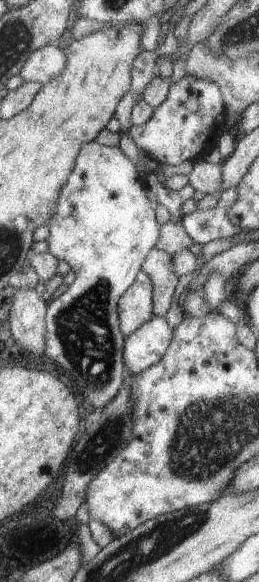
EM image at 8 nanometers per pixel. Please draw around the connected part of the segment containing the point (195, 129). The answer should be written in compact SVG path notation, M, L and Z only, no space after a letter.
M185 75L173 82L167 99L154 108L154 117L145 125L132 125L126 133L133 139L138 149L143 149L159 165L179 165L183 161L197 161L215 147L217 137L227 128L227 116L221 97L221 88L213 80L197 79L195 75Z

